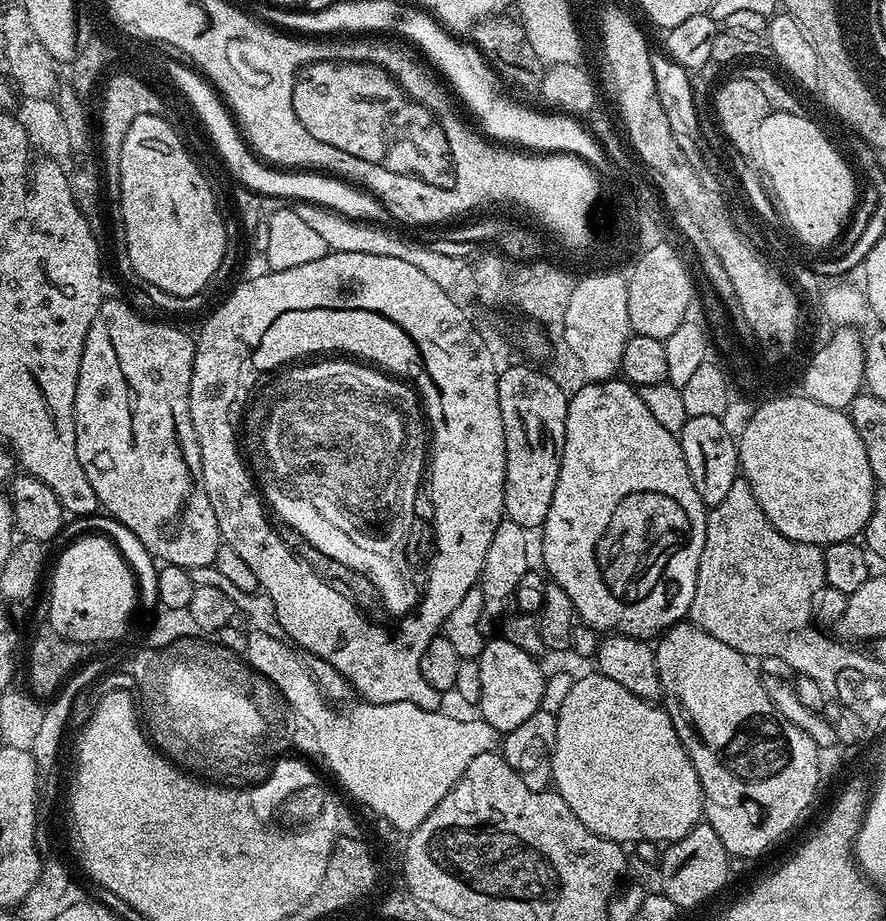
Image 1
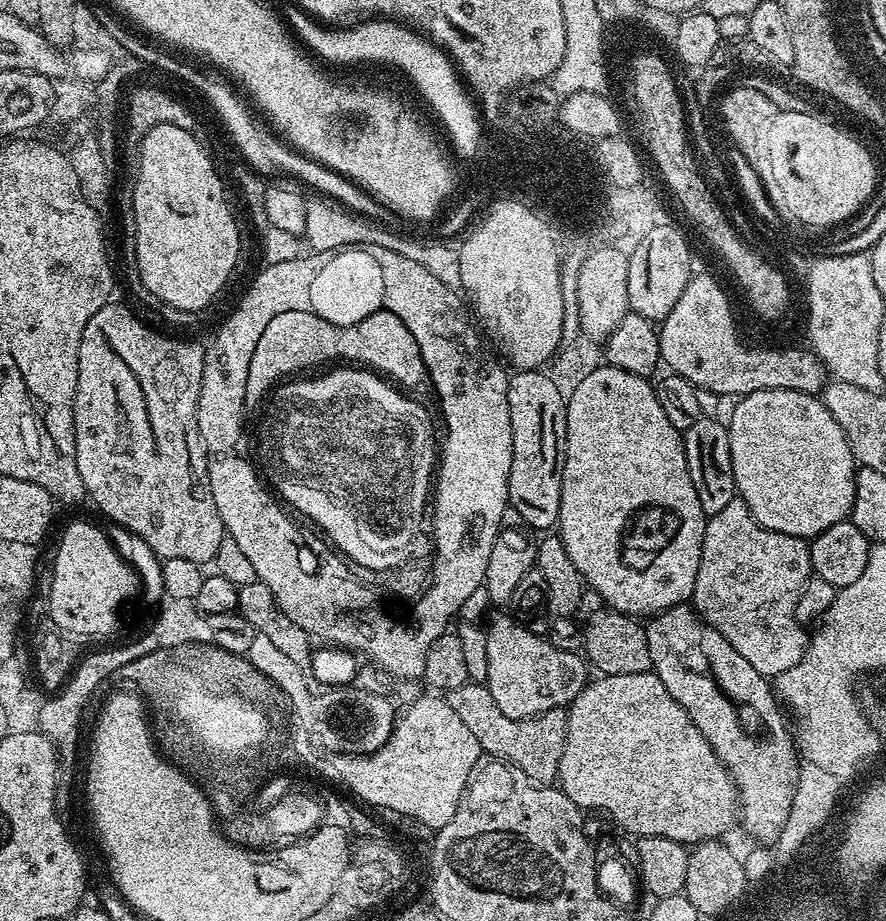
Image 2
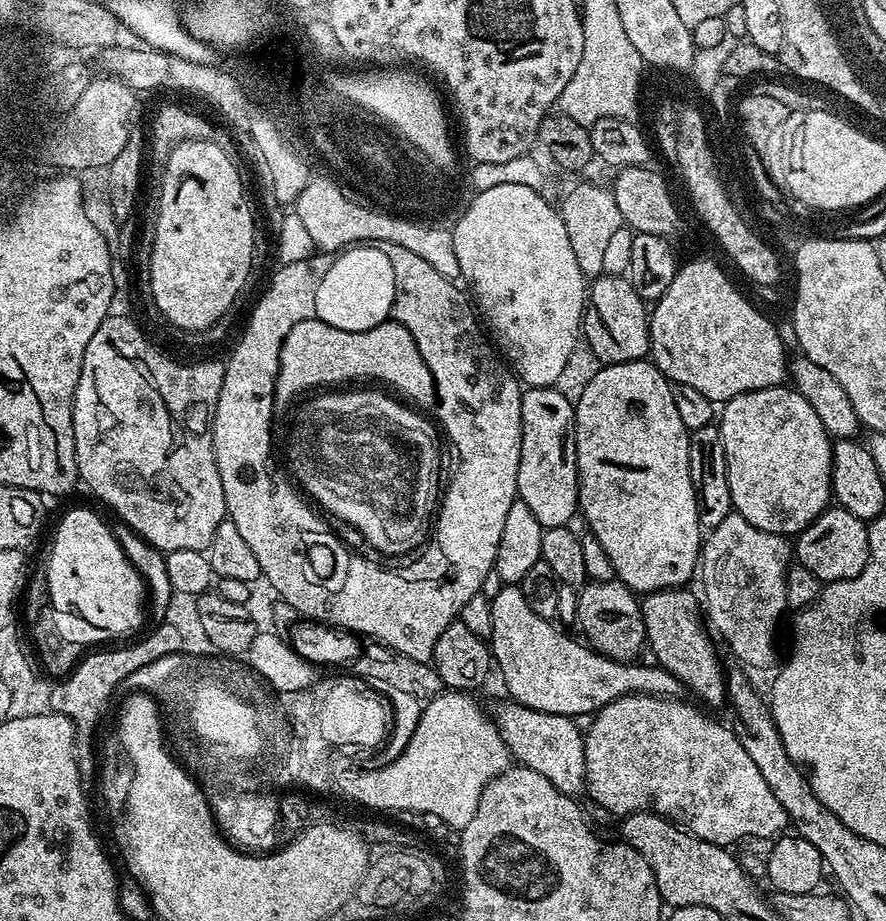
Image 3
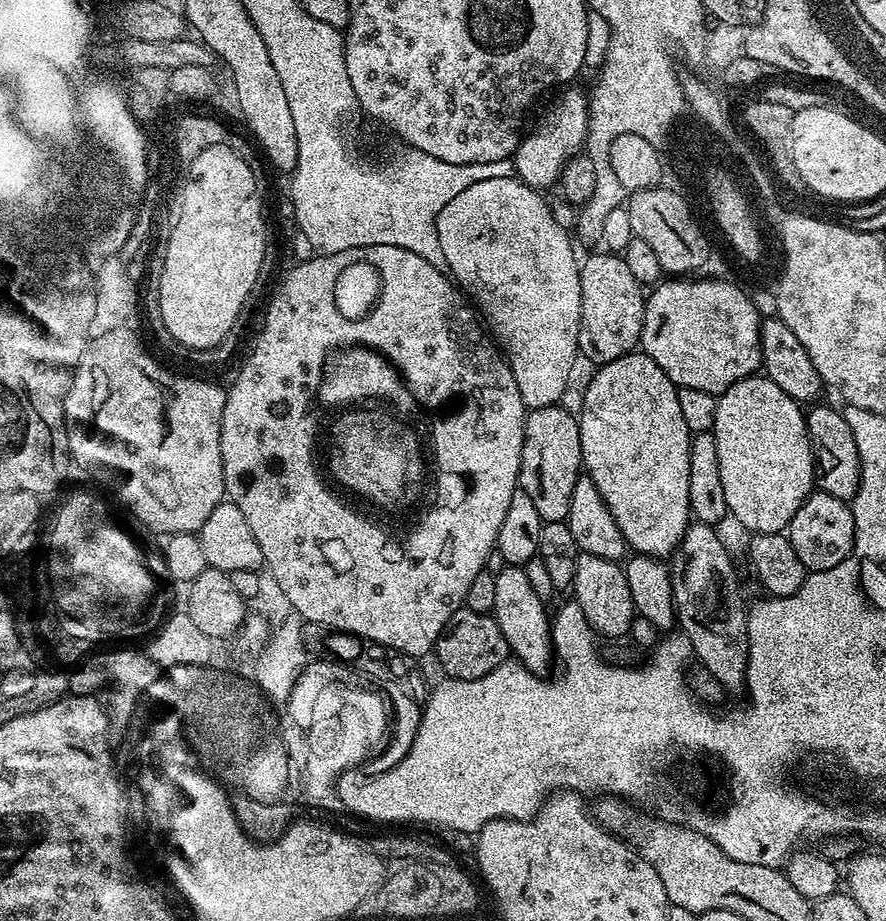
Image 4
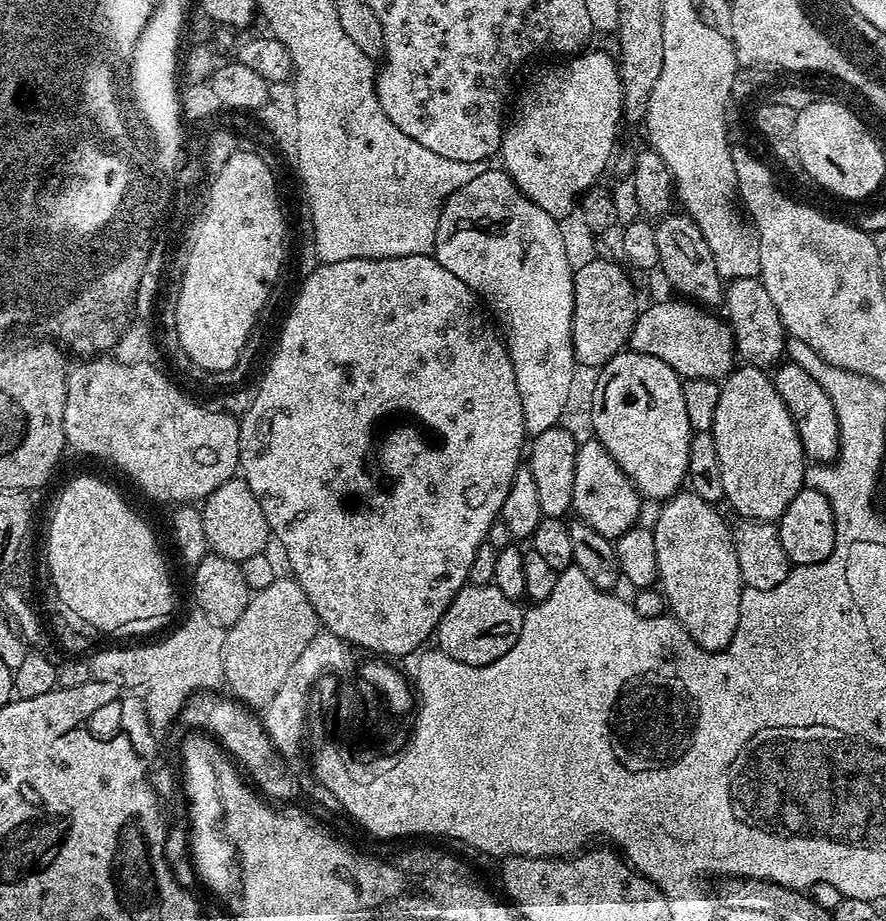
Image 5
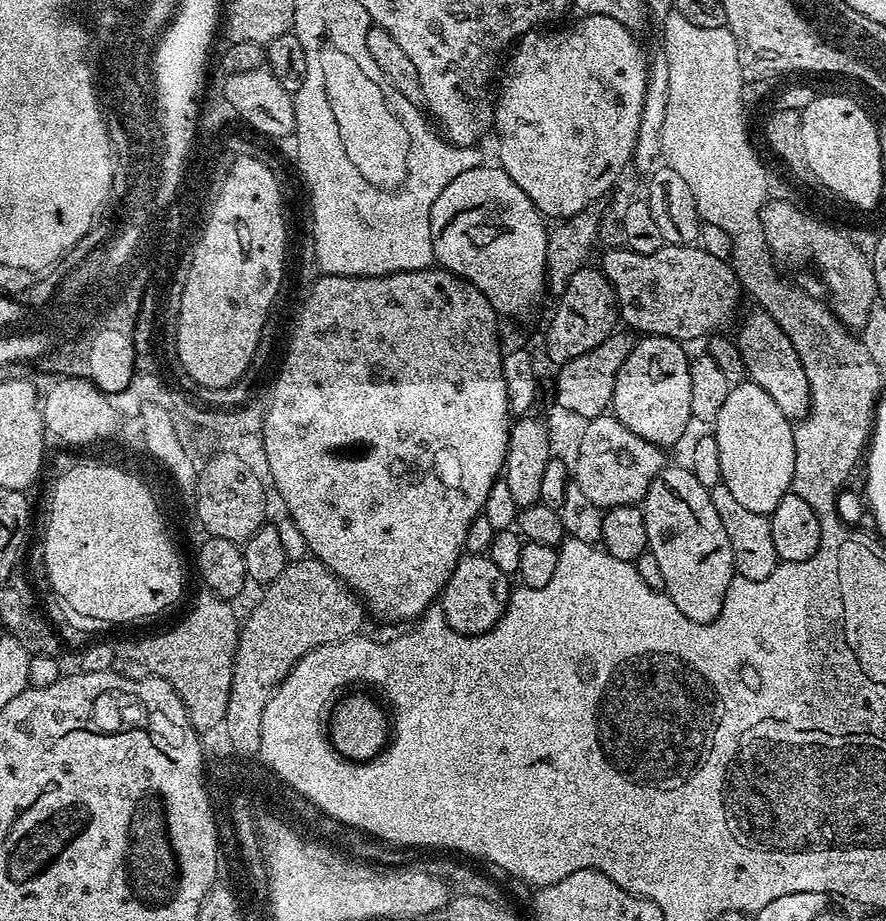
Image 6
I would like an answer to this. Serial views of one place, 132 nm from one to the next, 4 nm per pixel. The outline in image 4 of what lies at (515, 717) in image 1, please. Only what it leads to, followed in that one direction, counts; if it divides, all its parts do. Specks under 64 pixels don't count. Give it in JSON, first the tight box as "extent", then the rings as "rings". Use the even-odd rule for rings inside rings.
{"extent":[494,566,554,674],"rings":[[[506,566],[496,573],[494,615],[498,626],[502,626],[502,634],[506,634],[509,653],[537,674],[547,673],[547,668],[554,664],[550,612],[544,608],[547,608],[545,601],[534,594],[534,586],[530,586],[530,578],[526,578],[523,566]]]}

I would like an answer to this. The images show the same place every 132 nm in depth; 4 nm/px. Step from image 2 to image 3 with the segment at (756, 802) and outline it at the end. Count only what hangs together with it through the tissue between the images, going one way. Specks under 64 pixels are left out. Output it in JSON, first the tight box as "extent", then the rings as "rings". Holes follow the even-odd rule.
{"extent":[640,586,726,705],"rings":[[[684,586],[663,588],[647,593],[640,600],[644,638],[650,652],[652,648],[653,654],[656,655],[653,656],[655,663],[670,670],[670,674],[683,682],[689,693],[693,692],[701,700],[701,705],[723,705],[726,700],[726,672],[725,669],[720,669],[720,660],[716,657],[715,646],[712,645],[713,637],[705,621],[701,619],[701,601],[695,591],[692,593],[687,592],[688,590]]]}

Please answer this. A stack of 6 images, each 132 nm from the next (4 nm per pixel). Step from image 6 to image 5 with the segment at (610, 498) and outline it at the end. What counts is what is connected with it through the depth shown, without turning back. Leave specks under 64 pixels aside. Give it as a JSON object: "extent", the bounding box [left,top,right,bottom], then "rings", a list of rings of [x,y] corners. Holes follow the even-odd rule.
{"extent":[572,438,642,540],"rings":[[[593,438],[587,440],[576,449],[574,468],[574,498],[572,499],[573,513],[584,524],[590,526],[598,534],[602,534],[611,540],[615,540],[635,527],[640,514],[642,497],[633,486],[632,480],[614,462],[614,458]]]}

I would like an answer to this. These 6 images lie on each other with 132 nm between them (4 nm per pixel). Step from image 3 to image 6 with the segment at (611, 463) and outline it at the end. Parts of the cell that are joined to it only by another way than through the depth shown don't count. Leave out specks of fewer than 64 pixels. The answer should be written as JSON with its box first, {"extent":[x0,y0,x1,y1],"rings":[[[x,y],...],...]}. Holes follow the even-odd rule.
{"extent":[611,336,693,450],"rings":[[[665,336],[637,339],[612,384],[611,415],[639,438],[657,444],[664,450],[678,443],[688,424],[693,423],[690,414],[690,356],[684,353],[684,348],[681,341]]]}

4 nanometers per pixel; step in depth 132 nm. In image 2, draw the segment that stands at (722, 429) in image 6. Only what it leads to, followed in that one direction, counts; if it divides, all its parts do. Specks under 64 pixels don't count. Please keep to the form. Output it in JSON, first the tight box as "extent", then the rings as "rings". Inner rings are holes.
{"extent":[727,388,857,538],"rings":[[[763,388],[735,401],[732,417],[727,417],[730,458],[734,466],[734,482],[739,499],[746,502],[748,512],[763,528],[778,534],[811,538],[830,530],[834,522],[852,515],[857,463],[852,456],[842,426],[826,410],[823,399],[810,392]]]}

